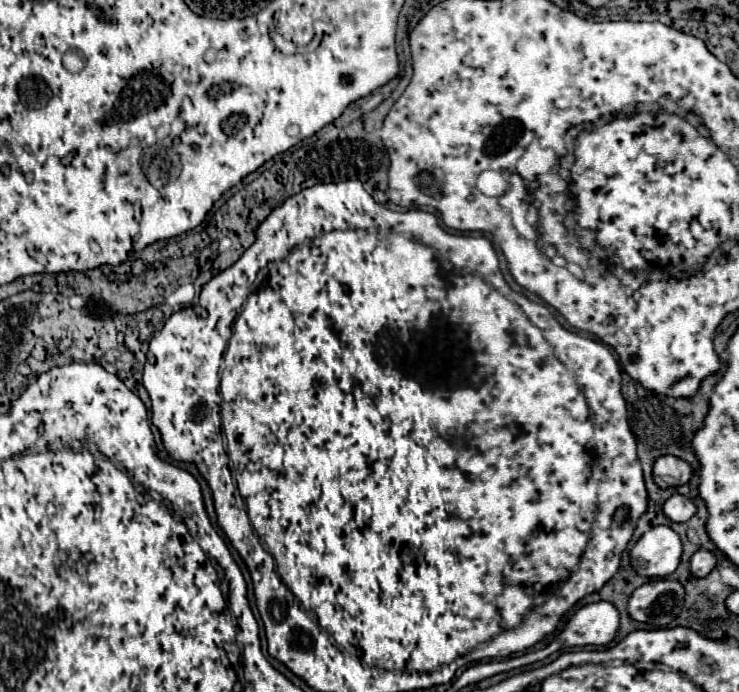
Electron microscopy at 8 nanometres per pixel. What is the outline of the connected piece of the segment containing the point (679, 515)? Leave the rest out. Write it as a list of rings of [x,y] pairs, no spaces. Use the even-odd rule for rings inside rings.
[[[673,495],[673,497],[669,497],[663,503],[663,509],[661,511],[673,523],[685,523],[685,521],[689,521],[693,517],[695,505],[687,497],[683,497],[683,495]]]

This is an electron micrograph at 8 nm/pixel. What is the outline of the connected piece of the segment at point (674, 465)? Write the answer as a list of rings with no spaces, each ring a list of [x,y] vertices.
[[[663,455],[653,465],[653,481],[661,489],[673,489],[691,479],[691,467],[683,459]]]

